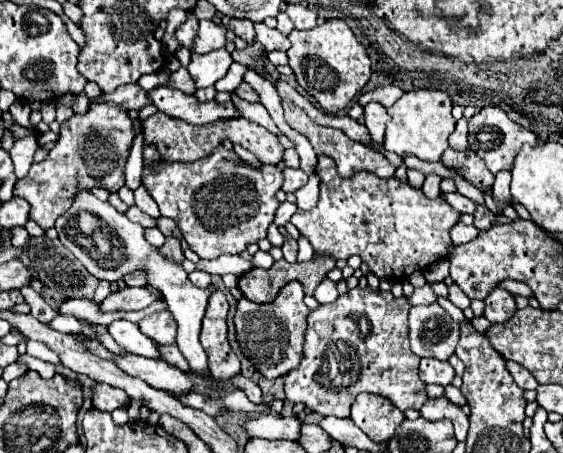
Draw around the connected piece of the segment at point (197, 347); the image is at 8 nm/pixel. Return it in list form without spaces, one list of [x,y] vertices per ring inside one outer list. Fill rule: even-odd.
[[[78,190],[74,196],[74,202],[70,206],[70,210],[66,210],[58,220],[56,220],[56,230],[58,230],[58,238],[60,242],[88,268],[88,272],[92,272],[92,276],[96,276],[98,280],[110,280],[116,282],[118,278],[126,276],[128,272],[134,270],[148,270],[148,284],[152,284],[154,288],[162,290],[168,310],[172,312],[172,316],[178,322],[178,348],[182,352],[182,356],[188,360],[190,368],[204,376],[210,378],[210,368],[208,368],[208,356],[198,340],[200,336],[200,322],[204,318],[204,310],[208,304],[208,298],[212,294],[212,286],[210,288],[198,288],[188,280],[188,274],[184,272],[184,268],[180,264],[174,264],[170,260],[166,260],[158,248],[150,246],[144,240],[144,228],[140,224],[130,222],[124,214],[118,214],[114,206],[110,206],[108,202],[98,200],[90,190]],[[86,216],[98,218],[104,224],[82,224],[82,220]]]

